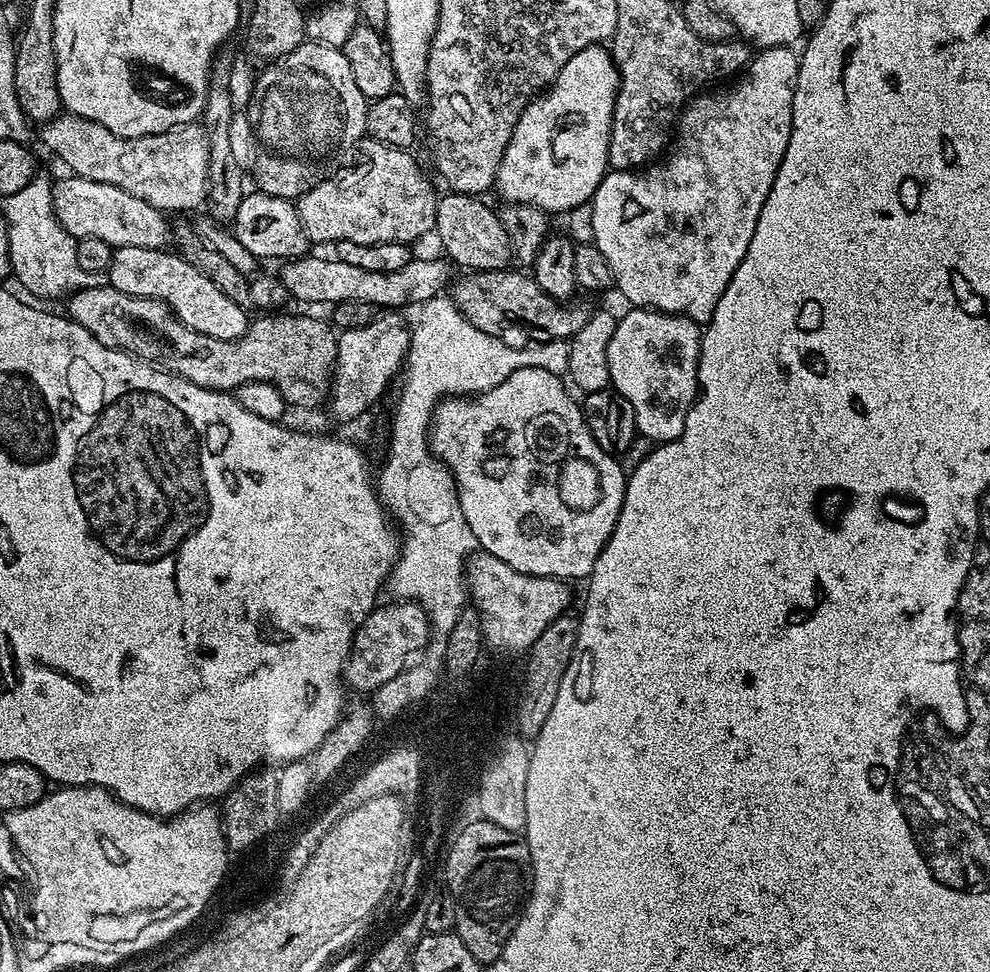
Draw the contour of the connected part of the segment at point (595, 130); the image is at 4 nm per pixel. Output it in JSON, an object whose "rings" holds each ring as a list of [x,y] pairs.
{"rings":[[[592,44],[589,48],[578,50],[578,54],[574,54],[574,58],[566,62],[566,66],[562,66],[547,89],[541,91],[522,110],[514,126],[514,134],[510,134],[506,154],[502,154],[502,162],[498,166],[494,188],[495,191],[500,191],[500,200],[526,203],[547,214],[567,214],[573,208],[589,203],[610,168],[608,143],[616,92],[619,89],[620,74],[616,71],[616,64],[607,47]]]}

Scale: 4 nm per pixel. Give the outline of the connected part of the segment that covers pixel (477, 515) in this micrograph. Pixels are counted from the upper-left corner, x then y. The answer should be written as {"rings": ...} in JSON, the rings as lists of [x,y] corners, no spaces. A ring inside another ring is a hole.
{"rings":[[[523,368],[510,374],[510,378],[506,378],[498,386],[491,388],[489,392],[449,396],[436,405],[436,412],[432,416],[432,427],[428,430],[428,443],[432,453],[452,471],[458,498],[462,502],[462,514],[466,514],[466,522],[470,522],[470,530],[474,530],[474,538],[481,549],[494,554],[494,558],[502,558],[502,562],[506,562],[506,566],[514,566],[514,570],[518,570],[522,574],[549,576],[559,580],[577,582],[576,580],[583,581],[592,575],[594,562],[598,562],[598,554],[602,554],[602,550],[618,522],[618,514],[622,510],[624,501],[626,473],[621,461],[613,453],[602,450],[602,446],[598,446],[594,434],[590,434],[588,424],[584,421],[583,407],[564,389],[563,383],[565,384],[565,381],[561,377],[555,376],[545,368]],[[515,488],[517,488],[517,500],[516,505],[511,508],[511,492]]]}

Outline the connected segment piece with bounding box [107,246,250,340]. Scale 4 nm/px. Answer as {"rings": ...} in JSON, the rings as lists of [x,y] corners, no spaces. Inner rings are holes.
{"rings":[[[126,246],[117,248],[112,253],[112,264],[108,267],[108,283],[113,288],[122,290],[122,294],[131,296],[145,296],[151,300],[162,300],[173,312],[176,317],[190,330],[198,330],[198,334],[210,334],[210,338],[222,338],[223,340],[233,340],[241,336],[247,330],[250,323],[249,313],[238,302],[231,298],[226,298],[210,278],[206,278],[190,262],[186,262],[184,257],[172,250],[159,248],[158,250],[146,250],[142,246]]]}

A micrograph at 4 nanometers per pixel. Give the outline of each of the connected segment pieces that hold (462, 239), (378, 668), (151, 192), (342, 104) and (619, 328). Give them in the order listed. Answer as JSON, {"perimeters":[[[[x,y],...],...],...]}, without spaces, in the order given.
{"perimeters":[[[[449,191],[436,202],[435,230],[442,238],[444,256],[453,265],[461,264],[464,270],[473,272],[499,272],[509,267],[508,259],[514,256],[506,227],[499,220],[494,208],[483,204],[479,195],[465,196],[463,192]]],[[[411,600],[392,603],[396,604],[381,603],[373,608],[352,639],[352,651],[348,653],[342,677],[351,691],[353,688],[356,692],[375,693],[376,689],[408,667],[411,652],[423,653],[429,647],[430,625],[428,614],[422,610],[422,606],[413,604]]],[[[59,114],[45,123],[39,130],[40,140],[68,167],[71,175],[90,178],[94,182],[104,182],[134,194],[134,198],[142,198],[142,202],[150,202],[150,206],[159,208],[165,214],[184,212],[187,208],[203,205],[208,198],[208,134],[200,122],[183,124],[180,128],[172,128],[169,132],[138,138],[122,138],[106,126],[98,126],[98,122],[90,122],[81,116]]],[[[305,42],[290,54],[269,64],[272,65],[257,78],[252,105],[246,109],[253,133],[263,149],[254,161],[255,187],[271,196],[295,201],[329,175],[328,167],[339,158],[340,152],[346,151],[351,144],[359,145],[365,139],[370,101],[364,97],[362,90],[358,90],[350,62],[346,62],[339,48]]],[[[633,307],[632,312],[621,315],[616,321],[614,338],[610,338],[608,361],[610,362],[611,387],[630,406],[634,406],[636,431],[653,442],[677,440],[686,426],[686,414],[696,402],[700,383],[698,366],[700,365],[701,325],[685,316],[676,316],[673,312],[658,312],[655,308]]]]}

